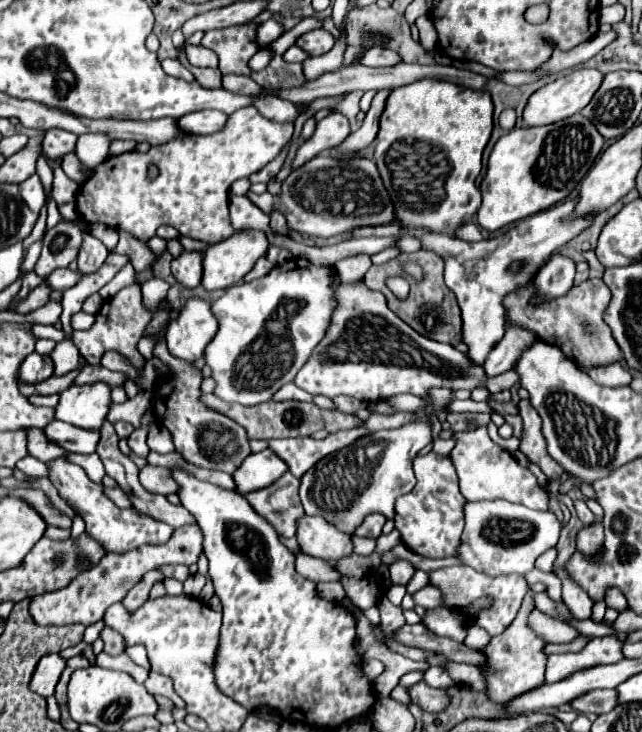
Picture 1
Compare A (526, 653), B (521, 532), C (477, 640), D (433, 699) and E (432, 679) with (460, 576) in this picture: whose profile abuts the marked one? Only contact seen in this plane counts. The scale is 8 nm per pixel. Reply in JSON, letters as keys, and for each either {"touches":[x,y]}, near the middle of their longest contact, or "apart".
{"A":{"touches":[514,617]},"B":{"touches":[491,576]},"C":{"touches":[481,627]},"D":"apart","E":"apart"}

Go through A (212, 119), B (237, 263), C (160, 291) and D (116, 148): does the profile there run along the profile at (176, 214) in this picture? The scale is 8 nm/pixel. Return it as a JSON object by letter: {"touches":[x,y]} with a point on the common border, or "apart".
{"A":{"touches":[210,133]},"B":{"touches":[221,240]},"C":"apart","D":{"touches":[120,153]}}

